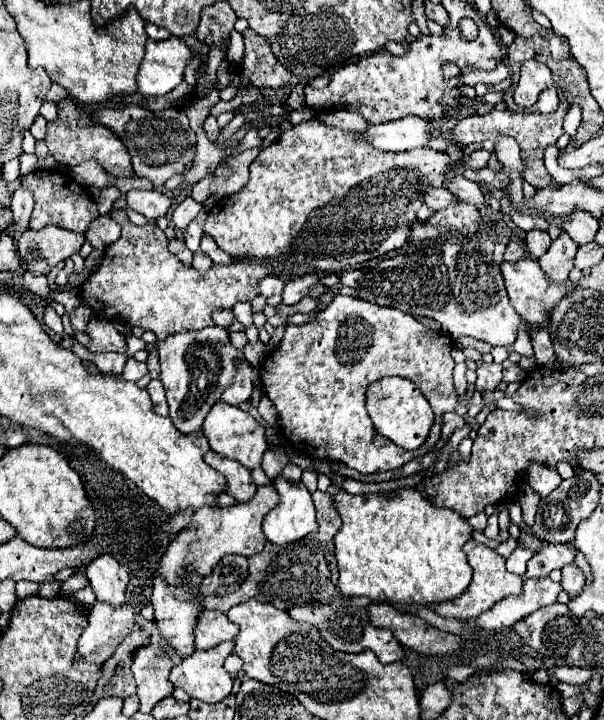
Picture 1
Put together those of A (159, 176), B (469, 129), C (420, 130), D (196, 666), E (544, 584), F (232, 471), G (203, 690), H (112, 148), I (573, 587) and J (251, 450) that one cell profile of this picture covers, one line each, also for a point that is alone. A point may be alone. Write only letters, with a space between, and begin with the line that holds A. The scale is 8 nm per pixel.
A
B
C
D G
E
F
H
I
J

